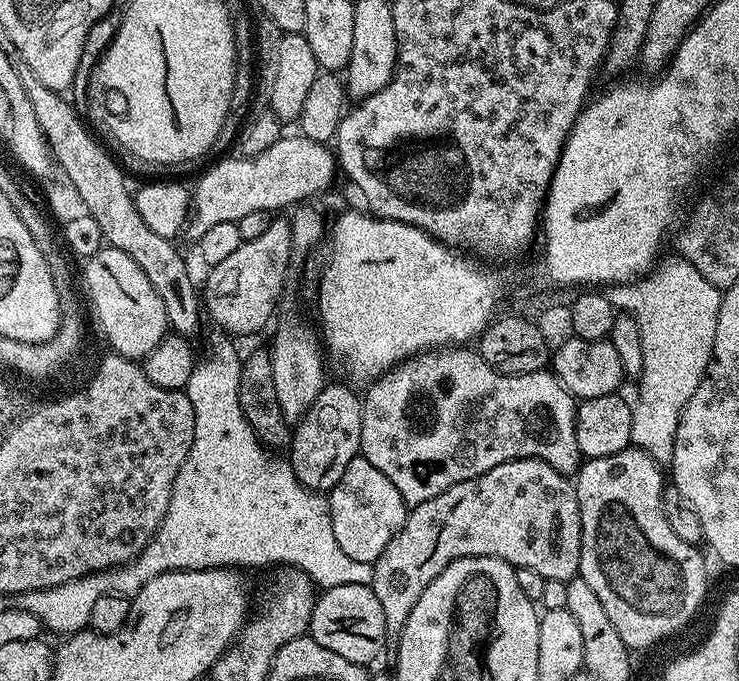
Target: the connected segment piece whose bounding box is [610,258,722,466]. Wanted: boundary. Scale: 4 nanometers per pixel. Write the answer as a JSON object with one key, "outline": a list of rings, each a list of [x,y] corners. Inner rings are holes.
{"outline":[[[679,258],[661,259],[647,276],[630,284],[617,284],[611,289],[610,299],[617,309],[635,316],[642,334],[642,374],[638,377],[640,389],[632,404],[632,444],[641,448],[661,466],[671,465],[674,454],[674,434],[682,418],[686,402],[698,390],[714,350],[714,330],[718,326],[721,289],[715,288],[690,262]]]}

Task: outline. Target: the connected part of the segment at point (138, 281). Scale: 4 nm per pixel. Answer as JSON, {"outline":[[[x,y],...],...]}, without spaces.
{"outline":[[[101,247],[99,252],[87,257],[85,264],[88,264],[84,268],[84,280],[88,283],[88,296],[92,299],[93,310],[96,311],[96,320],[100,323],[100,328],[104,331],[109,346],[112,347],[109,349],[115,355],[125,356],[127,360],[143,361],[144,357],[150,354],[150,350],[154,350],[154,346],[158,346],[158,342],[162,342],[170,332],[166,318],[166,306],[162,306],[162,298],[158,296],[158,290],[154,288],[150,278],[142,274],[142,266],[138,266],[138,262],[130,258],[130,254],[117,248]]]}

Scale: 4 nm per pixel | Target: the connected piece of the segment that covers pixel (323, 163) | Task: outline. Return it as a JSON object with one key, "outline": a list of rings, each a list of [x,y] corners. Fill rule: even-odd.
{"outline":[[[299,134],[281,135],[270,150],[257,156],[233,155],[233,160],[220,160],[196,184],[190,196],[190,215],[186,221],[186,236],[199,242],[206,230],[221,222],[236,222],[254,210],[279,213],[279,208],[291,209],[307,196],[324,192],[338,176],[336,153],[328,144],[319,144]]]}

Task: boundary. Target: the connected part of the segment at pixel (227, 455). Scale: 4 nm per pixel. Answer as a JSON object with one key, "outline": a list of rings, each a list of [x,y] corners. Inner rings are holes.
{"outline":[[[212,356],[209,360],[201,359],[190,374],[186,391],[194,406],[194,442],[190,446],[190,454],[186,454],[186,462],[182,462],[182,470],[178,470],[178,478],[174,478],[170,506],[151,542],[140,549],[134,560],[118,568],[97,572],[94,576],[83,576],[56,588],[43,588],[23,597],[23,607],[35,612],[47,631],[49,628],[52,632],[61,632],[59,635],[64,638],[74,632],[85,631],[89,627],[90,610],[94,610],[94,602],[98,602],[98,598],[114,595],[131,598],[142,586],[146,586],[146,582],[150,582],[150,578],[163,572],[244,566],[240,564],[260,568],[263,564],[276,564],[305,572],[321,589],[371,584],[372,565],[354,562],[354,558],[349,558],[342,546],[338,546],[327,499],[321,493],[311,492],[302,486],[287,459],[271,460],[269,449],[261,444],[251,429],[239,404],[241,363],[240,356]]]}

